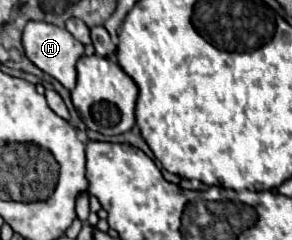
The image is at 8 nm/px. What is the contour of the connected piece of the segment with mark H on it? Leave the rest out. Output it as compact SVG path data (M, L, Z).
M29 21L23 29L23 47L27 57L45 73L49 73L51 77L55 77L65 89L73 89L75 81L77 81L77 71L75 71L75 63L77 59L83 55L83 45L63 27L55 27L51 23L43 23L43 21Z

